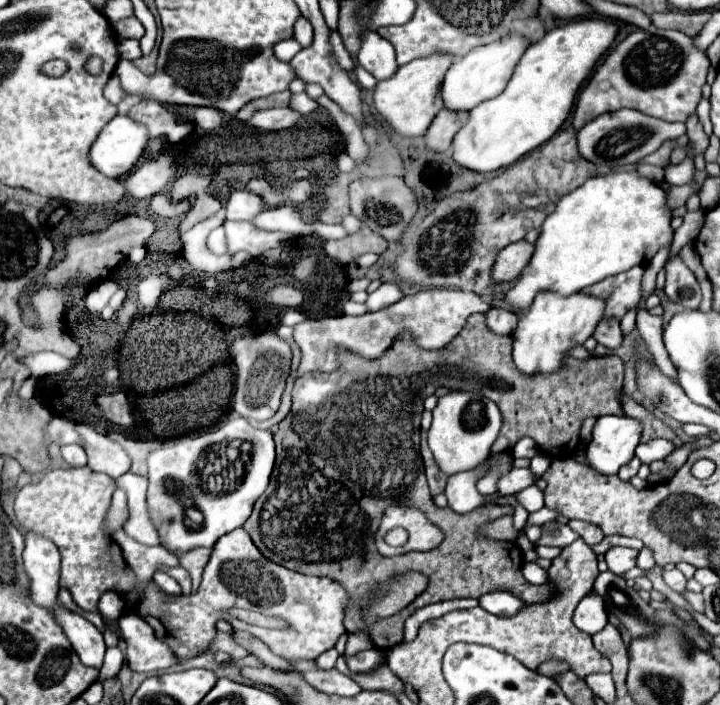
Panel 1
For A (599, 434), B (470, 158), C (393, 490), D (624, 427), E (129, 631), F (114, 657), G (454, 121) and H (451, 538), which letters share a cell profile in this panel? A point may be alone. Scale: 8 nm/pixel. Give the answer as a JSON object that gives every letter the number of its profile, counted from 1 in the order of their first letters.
{"A":1,"B":2,"C":3,"D":1,"E":4,"F":5,"G":6,"H":3}

